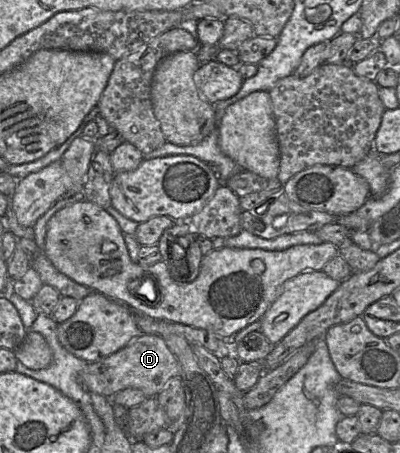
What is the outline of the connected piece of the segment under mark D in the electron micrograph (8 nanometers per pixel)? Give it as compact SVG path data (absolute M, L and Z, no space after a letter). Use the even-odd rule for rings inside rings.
M140 333L117 352L95 362L88 362L80 372L80 382L89 393L94 392L106 397L126 388L136 388L147 397L155 397L177 376L179 363L165 340L156 334Z

